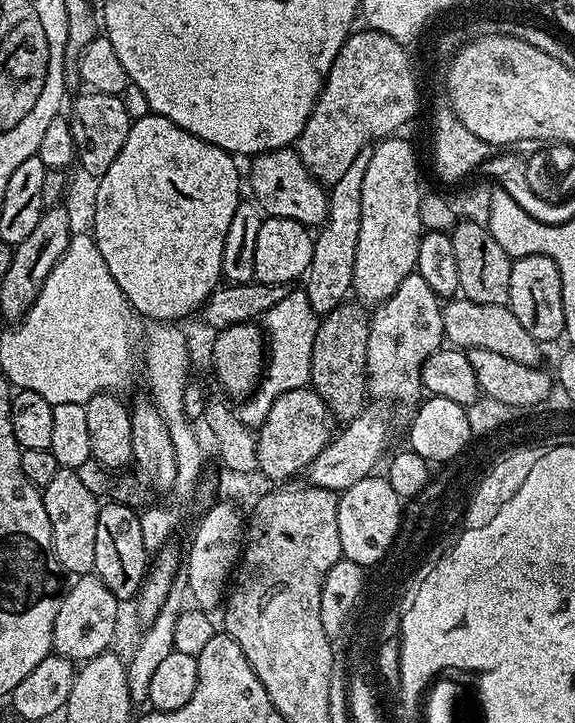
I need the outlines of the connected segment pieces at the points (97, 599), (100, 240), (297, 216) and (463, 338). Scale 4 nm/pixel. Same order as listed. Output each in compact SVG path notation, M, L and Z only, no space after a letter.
M95 574L73 579L65 591L58 618L54 618L52 652L73 662L83 662L109 651L113 647L112 639L116 636L116 619L120 616L120 608L121 601L116 600L110 590L106 590Z
M149 114L132 122L130 134L126 134L126 143L122 146L122 150L118 150L118 158L114 158L114 163L110 166L110 170L106 170L106 174L98 177L97 184L100 185L96 188L96 205L92 208L90 234L96 239L98 250L102 250L102 258L110 274L114 274L114 282L118 282L122 294L126 294L128 303L141 317L152 322L180 322L176 320L182 319L183 316L191 317L191 312L195 313L221 283L222 246L226 246L226 230L230 230L230 218L234 218L234 210L238 210L242 202L240 196L242 172L240 176L235 163L237 164L237 161L232 153L182 130L182 126L170 122L170 118Z
M295 147L263 152L251 161L252 173L246 180L252 183L255 203L261 213L278 218L290 218L305 226L319 226L328 218L328 192L303 164Z
M452 298L443 305L443 309L444 339L451 347L461 350L469 348L491 350L493 354L503 354L506 358L514 358L514 362L533 366L541 363L541 341L534 339L526 331L526 326L522 326L522 322L514 318L512 309L507 304L483 304L463 298Z

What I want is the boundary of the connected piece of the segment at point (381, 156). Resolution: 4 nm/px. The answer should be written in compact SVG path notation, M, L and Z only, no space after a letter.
M381 139L371 149L372 157L362 181L362 227L358 230L358 254L354 254L352 292L357 301L368 306L380 305L390 298L402 278L416 271L418 262L422 235L420 164L411 142L398 139Z

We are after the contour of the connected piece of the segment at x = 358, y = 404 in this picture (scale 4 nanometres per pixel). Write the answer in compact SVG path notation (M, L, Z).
M345 302L327 313L319 321L310 359L310 387L326 402L328 411L341 425L348 424L366 407L368 394L368 341L369 313L360 302Z

